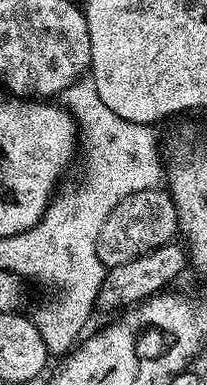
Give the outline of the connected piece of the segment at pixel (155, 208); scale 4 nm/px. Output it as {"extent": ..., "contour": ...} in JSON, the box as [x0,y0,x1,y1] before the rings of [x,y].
{"extent":[96,190,178,268],"contour":[[[165,190],[132,193],[132,197],[124,197],[124,201],[112,209],[104,229],[100,229],[100,237],[96,237],[96,253],[100,261],[111,268],[163,247],[178,234],[178,211]]]}

